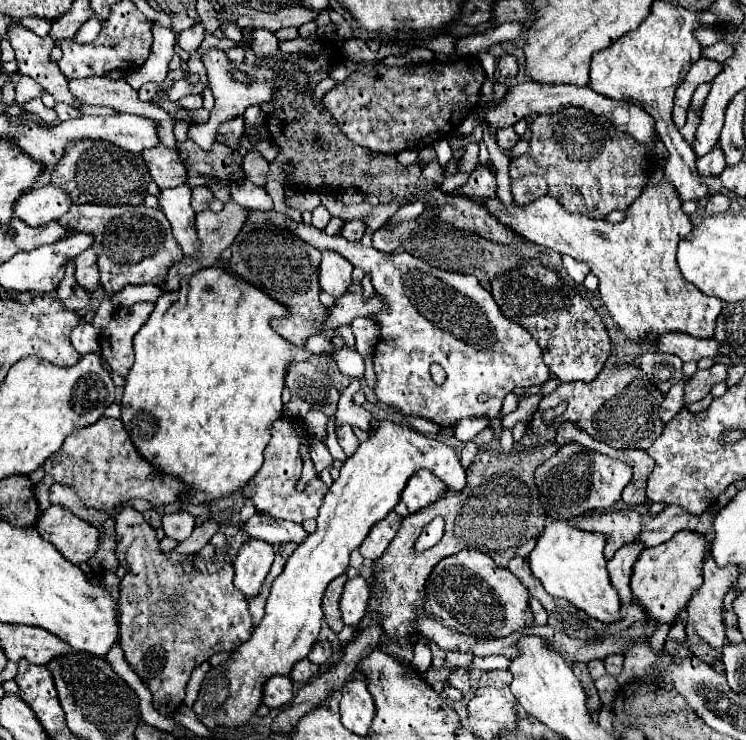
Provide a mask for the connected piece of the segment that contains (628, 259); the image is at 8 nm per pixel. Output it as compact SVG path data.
M650 179L640 197L626 209L622 223L594 221L568 213L552 197L540 197L524 207L512 205L508 209L498 199L488 199L484 205L500 223L524 239L588 263L590 271L600 279L600 299L630 339L652 341L668 331L682 331L692 337L714 335L714 321L722 309L722 301L696 291L676 267L676 247L692 233L692 221L682 211L676 187L668 179Z

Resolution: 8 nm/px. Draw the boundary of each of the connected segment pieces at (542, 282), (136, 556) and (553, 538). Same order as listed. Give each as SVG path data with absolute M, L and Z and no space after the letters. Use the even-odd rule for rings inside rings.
M538 261L500 275L492 281L492 295L504 317L522 325L542 349L544 363L560 381L592 381L610 355L610 339L604 321L574 287L560 283L556 271Z
M118 505L114 509L116 521L116 559L126 567L126 577L120 583L120 647L124 649L126 661L138 673L138 677L148 685L154 697L154 707L172 717L184 701L184 691L190 681L192 671L208 661L214 653L236 651L252 635L252 621L248 611L248 601L232 585L234 567L224 561L224 557L202 559L200 555L190 557L166 557L158 549L158 539L154 529L144 521L142 513L130 505Z
M564 519L550 521L538 535L528 563L534 577L544 585L546 593L576 603L576 607L586 611L590 617L600 619L602 623L612 623L620 619L620 601L608 579L606 559L602 553L604 545L606 539L600 533L580 531Z

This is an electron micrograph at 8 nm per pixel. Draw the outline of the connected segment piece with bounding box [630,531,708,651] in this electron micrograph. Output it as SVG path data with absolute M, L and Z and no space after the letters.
M680 531L670 541L644 549L640 553L640 559L636 559L630 579L630 589L634 599L644 609L646 617L654 623L650 645L652 649L662 649L664 641L670 633L670 627L680 617L680 613L686 609L688 599L694 595L694 591L702 583L702 563L706 555L708 539L694 531Z

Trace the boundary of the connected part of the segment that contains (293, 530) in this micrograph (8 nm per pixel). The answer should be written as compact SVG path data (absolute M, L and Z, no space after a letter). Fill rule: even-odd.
M256 513L248 523L242 523L242 529L256 539L262 539L266 543L272 543L274 547L280 547L282 543L294 541L294 543L304 543L308 533L304 531L302 525L284 521L284 519L274 519L264 513Z

